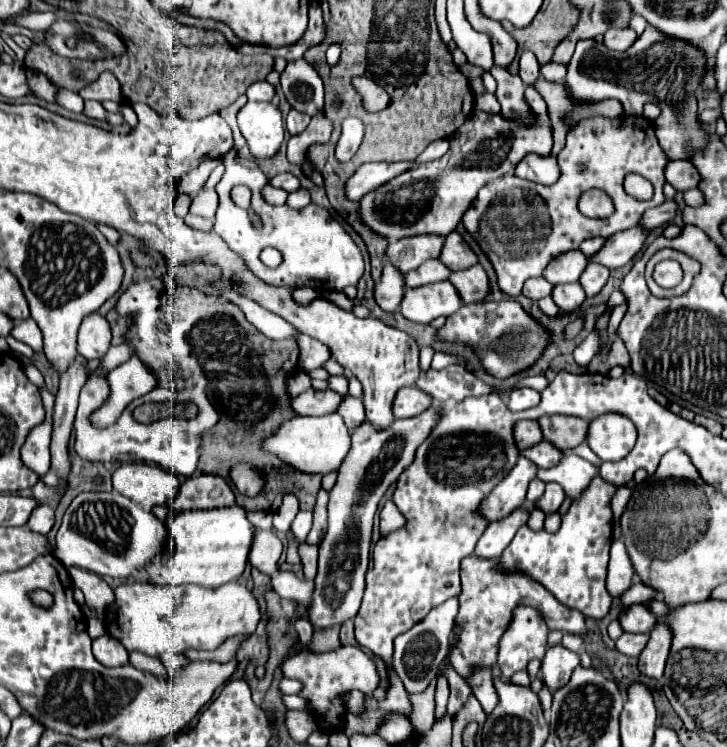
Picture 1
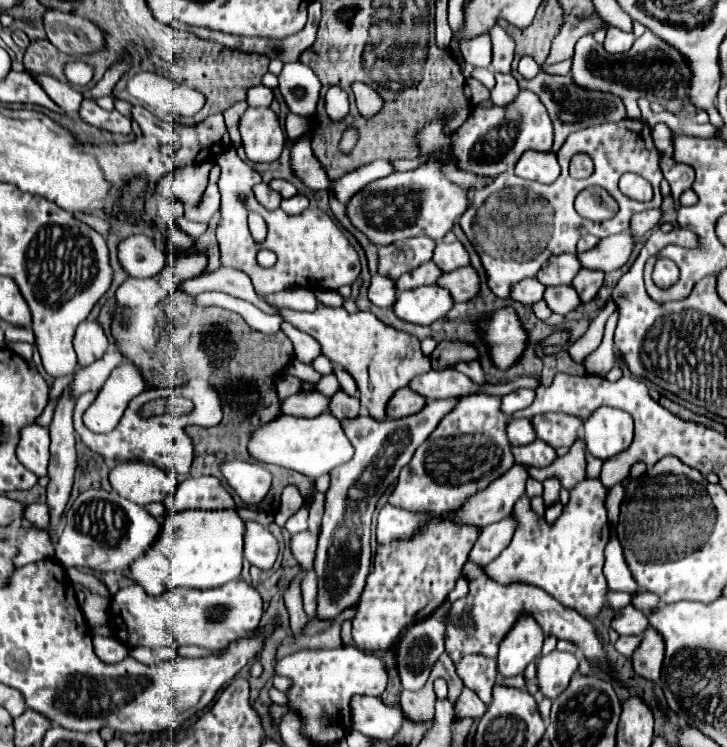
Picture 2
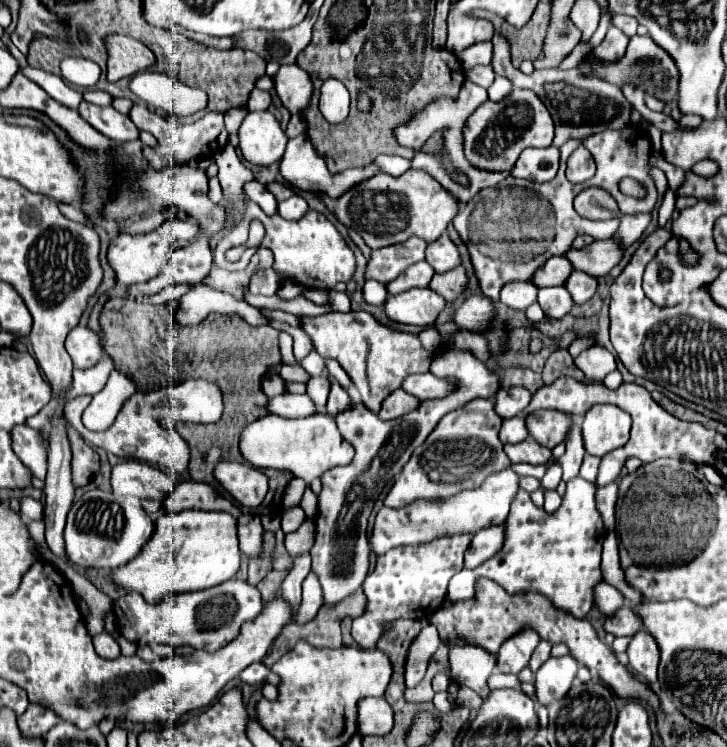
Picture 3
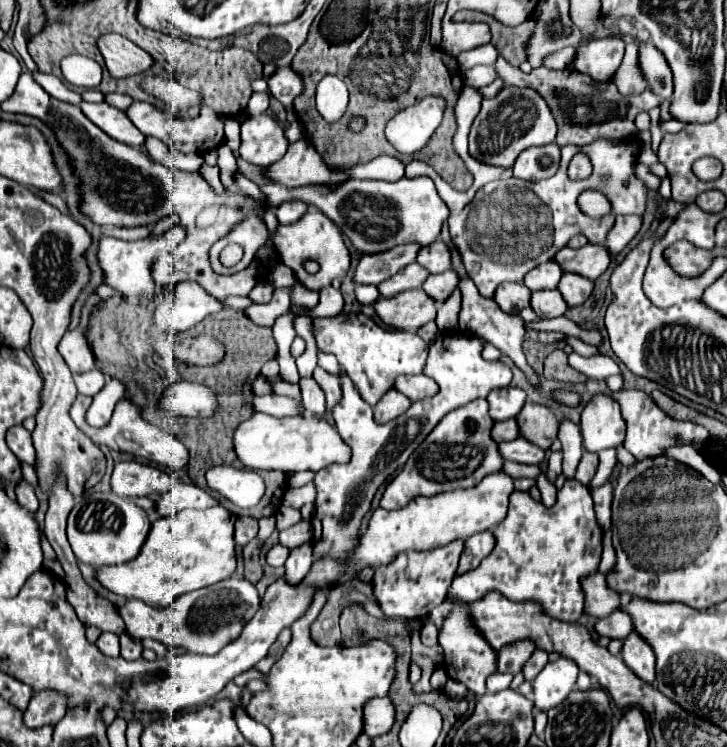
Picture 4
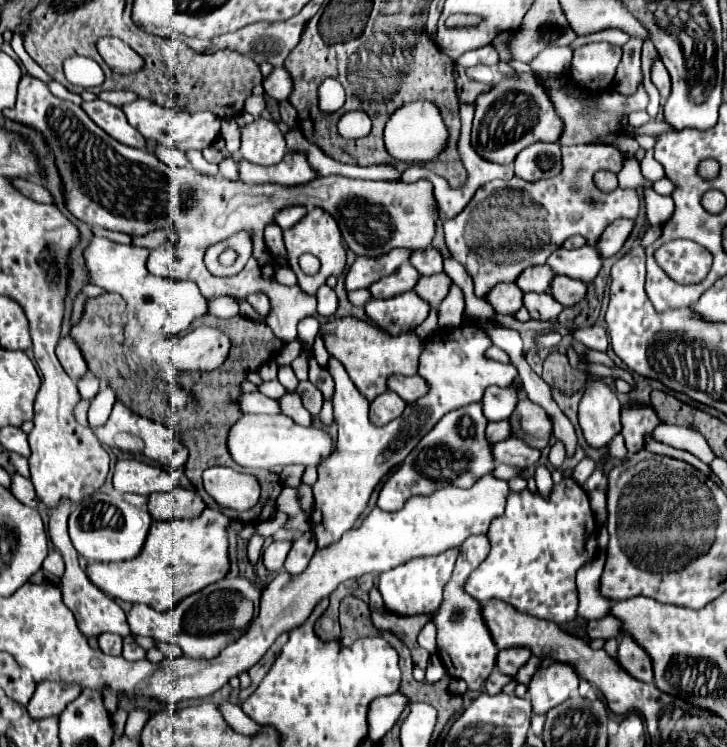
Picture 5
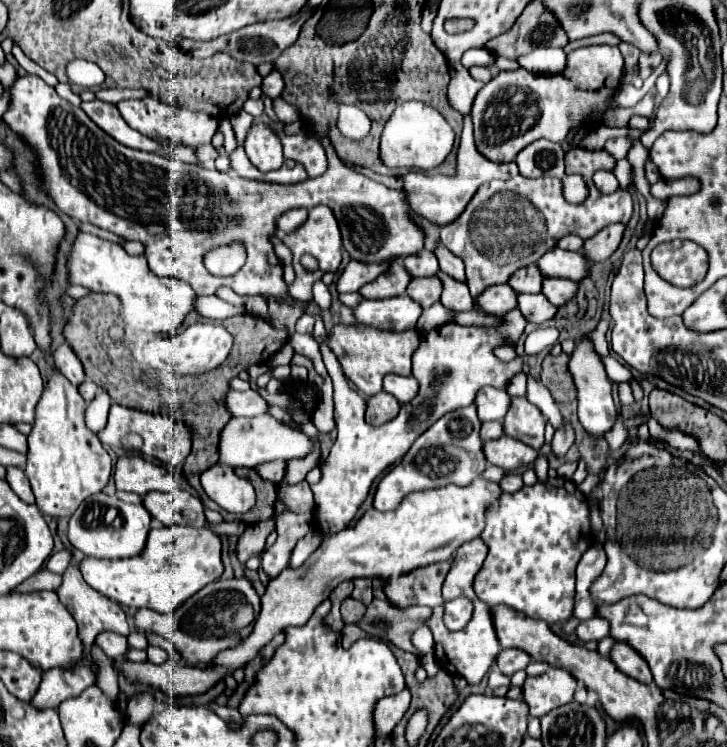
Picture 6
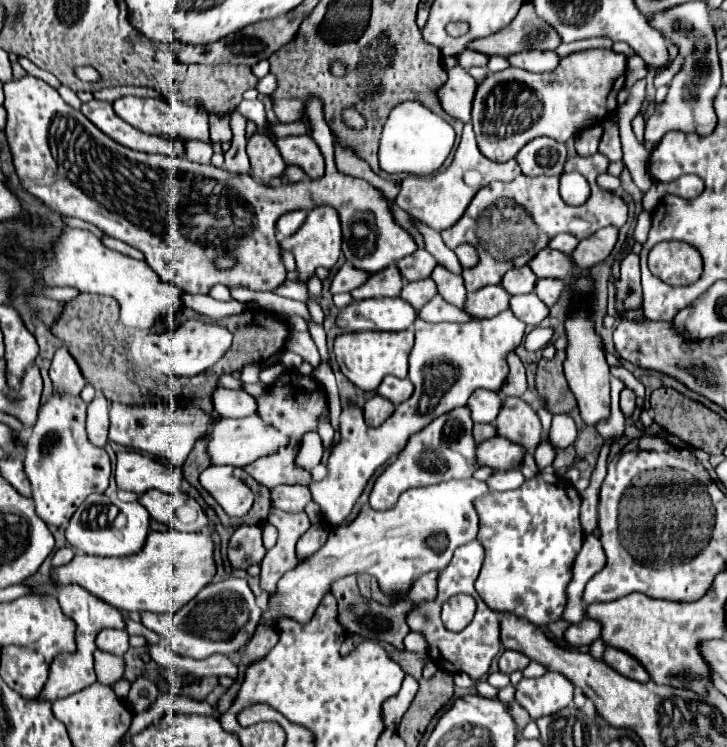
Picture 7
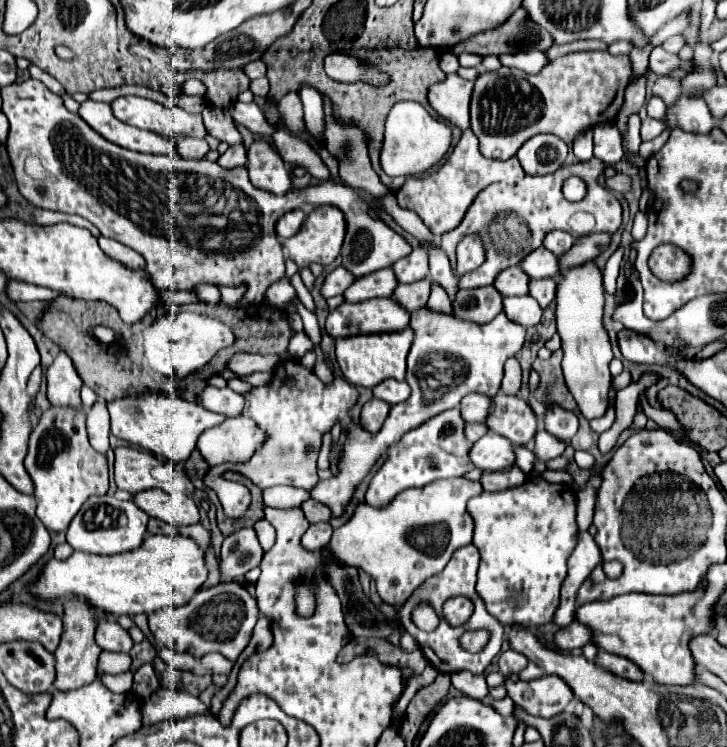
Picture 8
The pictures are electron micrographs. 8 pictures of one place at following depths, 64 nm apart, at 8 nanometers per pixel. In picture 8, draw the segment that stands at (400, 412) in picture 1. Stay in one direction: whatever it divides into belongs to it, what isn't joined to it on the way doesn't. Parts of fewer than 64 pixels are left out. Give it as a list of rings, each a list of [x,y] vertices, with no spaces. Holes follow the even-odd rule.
[[[368,400],[364,406],[362,406],[362,414],[360,414],[360,426],[364,426],[370,434],[376,434],[376,430],[380,430],[380,426],[384,424],[386,416],[388,416],[388,410],[390,406],[382,400]]]

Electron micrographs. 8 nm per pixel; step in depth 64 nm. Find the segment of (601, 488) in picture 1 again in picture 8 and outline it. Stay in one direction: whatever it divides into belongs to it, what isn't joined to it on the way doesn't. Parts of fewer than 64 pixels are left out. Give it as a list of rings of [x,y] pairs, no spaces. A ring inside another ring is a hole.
[[[530,478],[522,486],[482,492],[468,502],[468,512],[474,520],[472,544],[480,552],[480,568],[476,592],[486,604],[486,610],[504,626],[542,626],[552,620],[558,606],[560,584],[566,576],[566,560],[576,546],[576,496],[564,484],[548,484],[542,478]]]

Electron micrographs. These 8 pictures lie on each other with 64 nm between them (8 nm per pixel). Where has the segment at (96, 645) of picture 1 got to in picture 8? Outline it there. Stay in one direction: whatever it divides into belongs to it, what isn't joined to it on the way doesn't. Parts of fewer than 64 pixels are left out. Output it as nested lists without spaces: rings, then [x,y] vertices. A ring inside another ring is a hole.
[[[100,618],[96,624],[96,644],[110,652],[130,652],[132,638],[118,622]]]

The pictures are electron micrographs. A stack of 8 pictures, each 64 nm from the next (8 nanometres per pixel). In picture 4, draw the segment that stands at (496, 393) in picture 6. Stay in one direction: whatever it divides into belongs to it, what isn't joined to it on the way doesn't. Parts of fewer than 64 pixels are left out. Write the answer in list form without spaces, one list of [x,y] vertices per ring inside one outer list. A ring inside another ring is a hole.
[[[500,388],[500,390],[492,390],[488,394],[488,404],[490,404],[490,414],[492,414],[492,420],[494,422],[500,422],[500,420],[508,420],[508,418],[514,418],[520,408],[524,406],[524,400],[526,400],[526,394],[520,390],[520,388]]]

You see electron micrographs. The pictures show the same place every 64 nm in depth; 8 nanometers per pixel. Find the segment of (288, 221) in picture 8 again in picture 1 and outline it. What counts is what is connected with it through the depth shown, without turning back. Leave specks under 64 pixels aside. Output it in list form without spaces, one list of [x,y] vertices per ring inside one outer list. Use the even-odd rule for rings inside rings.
[[[298,190],[298,192],[294,192],[294,194],[288,196],[286,204],[292,206],[292,208],[304,208],[304,206],[310,204],[310,194],[306,190]]]

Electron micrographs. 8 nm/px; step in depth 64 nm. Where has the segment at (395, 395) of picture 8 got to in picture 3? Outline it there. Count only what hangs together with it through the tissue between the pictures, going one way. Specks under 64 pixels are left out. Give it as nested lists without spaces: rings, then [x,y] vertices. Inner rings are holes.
[[[414,374],[414,376],[408,376],[404,382],[402,382],[402,390],[406,390],[408,394],[416,396],[418,400],[428,400],[428,398],[442,398],[446,396],[448,392],[454,390],[452,384],[448,384],[446,380],[440,380],[432,374]]]

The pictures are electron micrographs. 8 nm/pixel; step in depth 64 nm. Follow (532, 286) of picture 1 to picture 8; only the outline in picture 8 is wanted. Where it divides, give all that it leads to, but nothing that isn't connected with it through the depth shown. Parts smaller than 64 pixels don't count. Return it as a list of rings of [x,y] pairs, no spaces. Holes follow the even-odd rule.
[[[482,286],[480,290],[458,290],[452,300],[452,312],[460,320],[484,324],[500,314],[502,296],[494,286]]]

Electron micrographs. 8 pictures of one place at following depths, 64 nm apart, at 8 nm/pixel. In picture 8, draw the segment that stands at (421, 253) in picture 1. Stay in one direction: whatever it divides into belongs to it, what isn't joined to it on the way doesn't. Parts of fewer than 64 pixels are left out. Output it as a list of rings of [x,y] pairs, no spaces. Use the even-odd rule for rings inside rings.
[[[338,266],[336,270],[332,270],[330,274],[324,276],[324,282],[322,282],[320,294],[322,294],[324,298],[338,296],[338,294],[342,294],[352,282],[354,282],[354,276],[352,276],[348,270],[344,270],[342,266]]]

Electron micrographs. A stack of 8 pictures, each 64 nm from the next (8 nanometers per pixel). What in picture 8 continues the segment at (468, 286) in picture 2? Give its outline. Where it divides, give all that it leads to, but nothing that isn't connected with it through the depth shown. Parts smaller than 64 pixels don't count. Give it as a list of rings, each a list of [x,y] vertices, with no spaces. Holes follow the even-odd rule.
[[[418,280],[412,284],[398,284],[392,298],[396,302],[400,302],[400,306],[404,306],[404,310],[414,312],[420,306],[424,306],[428,302],[430,296],[430,280]]]

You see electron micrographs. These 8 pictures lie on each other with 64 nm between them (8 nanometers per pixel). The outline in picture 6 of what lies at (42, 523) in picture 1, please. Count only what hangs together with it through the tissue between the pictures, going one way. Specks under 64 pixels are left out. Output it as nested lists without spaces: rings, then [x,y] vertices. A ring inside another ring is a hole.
[[[8,466],[8,468],[6,468],[6,480],[8,480],[10,488],[12,488],[24,502],[28,502],[28,504],[34,502],[34,494],[32,494],[32,490],[30,490],[30,482],[28,482],[28,478],[26,478],[26,474],[24,474],[24,470],[22,470],[20,466]]]

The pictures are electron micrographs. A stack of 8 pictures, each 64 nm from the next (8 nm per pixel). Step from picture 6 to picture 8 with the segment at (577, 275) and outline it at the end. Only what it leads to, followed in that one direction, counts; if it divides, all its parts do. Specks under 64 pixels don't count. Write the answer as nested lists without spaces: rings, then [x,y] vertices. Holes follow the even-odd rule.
[[[542,246],[538,250],[534,250],[532,254],[528,254],[528,258],[524,258],[524,262],[520,262],[520,268],[530,278],[550,278],[550,276],[560,274],[558,256],[554,256],[552,252],[544,250]]]

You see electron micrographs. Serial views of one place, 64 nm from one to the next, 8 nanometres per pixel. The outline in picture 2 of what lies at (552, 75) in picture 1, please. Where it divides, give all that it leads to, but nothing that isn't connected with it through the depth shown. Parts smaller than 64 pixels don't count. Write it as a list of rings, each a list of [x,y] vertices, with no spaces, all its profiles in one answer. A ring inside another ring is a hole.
[[[572,58],[553,65],[544,64],[541,66],[541,69],[543,72],[548,74],[566,75],[570,72],[571,65],[572,65]]]

